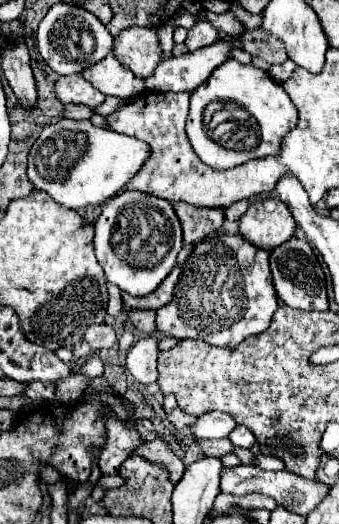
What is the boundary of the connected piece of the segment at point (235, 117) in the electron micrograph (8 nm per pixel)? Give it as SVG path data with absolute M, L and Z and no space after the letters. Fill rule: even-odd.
M230 58L210 74L206 84L192 92L186 134L196 156L204 164L224 170L240 166L252 158L278 154L282 136L286 136L286 132L290 132L296 122L298 110L280 84L276 84L264 70L258 70L252 64L240 64ZM206 108L216 108L210 122L204 122Z

